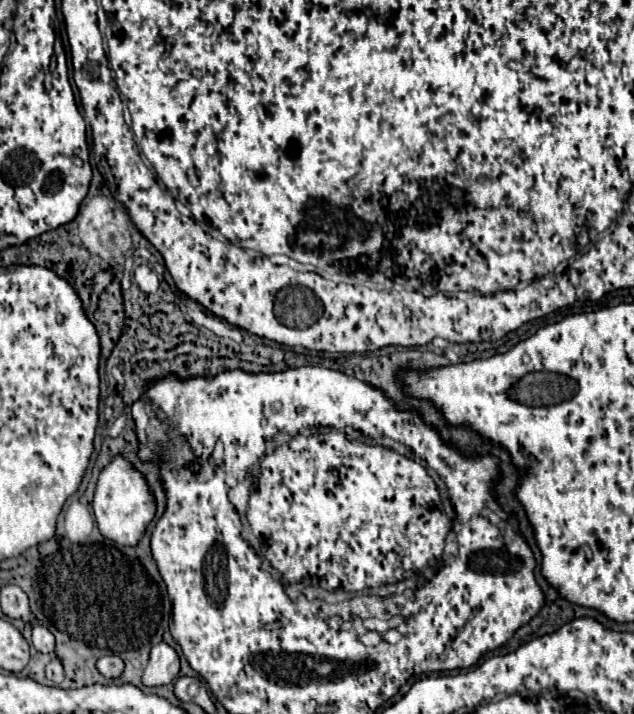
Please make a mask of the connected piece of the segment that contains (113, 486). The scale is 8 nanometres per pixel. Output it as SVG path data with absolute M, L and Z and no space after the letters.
M116 456L110 462L110 466L100 472L92 508L94 508L94 516L96 516L100 532L108 540L118 542L118 544L126 544L126 546L138 544L148 522L156 514L156 506L154 506L150 490L146 488L144 476L140 472L136 472L122 456Z

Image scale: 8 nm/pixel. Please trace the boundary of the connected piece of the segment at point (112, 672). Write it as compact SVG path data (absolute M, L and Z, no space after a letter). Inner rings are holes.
M104 656L104 658L98 660L98 670L104 678L116 680L124 672L124 662L122 662L120 656Z

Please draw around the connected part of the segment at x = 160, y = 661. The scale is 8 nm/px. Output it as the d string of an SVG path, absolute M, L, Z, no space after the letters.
M160 642L150 652L150 662L142 672L142 684L148 688L170 684L178 678L180 658L168 644Z

